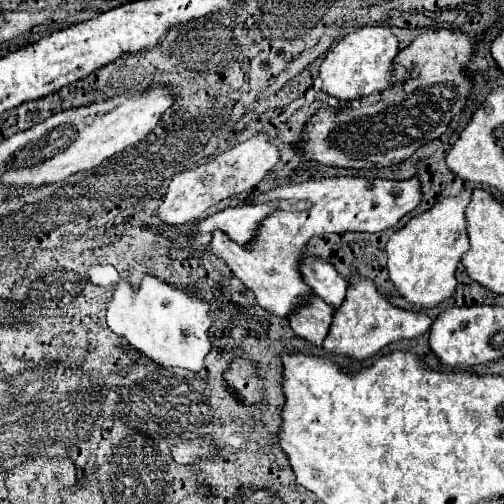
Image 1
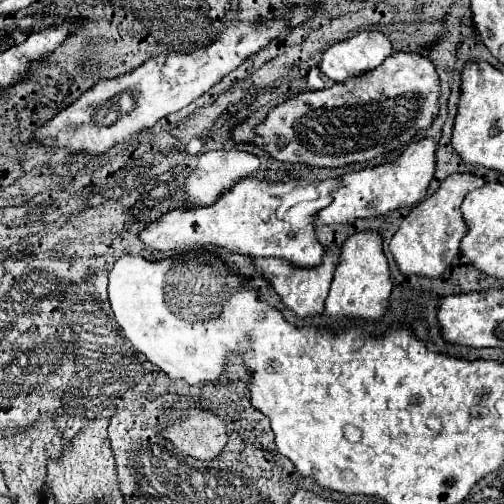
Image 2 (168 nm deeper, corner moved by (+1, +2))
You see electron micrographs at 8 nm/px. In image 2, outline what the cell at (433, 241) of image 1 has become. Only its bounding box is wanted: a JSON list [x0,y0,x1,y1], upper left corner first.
[390,173,484,279]

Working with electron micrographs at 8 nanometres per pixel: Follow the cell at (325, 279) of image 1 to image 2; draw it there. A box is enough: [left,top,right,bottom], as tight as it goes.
[140,177,340,269]

